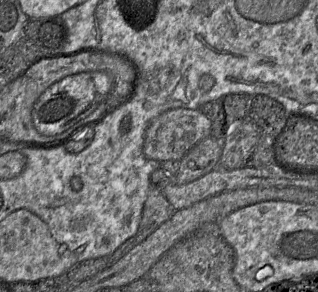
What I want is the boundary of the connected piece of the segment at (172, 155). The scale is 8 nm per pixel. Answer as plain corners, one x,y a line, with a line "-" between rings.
175,108
158,115
148,124
143,152
149,159
164,162
181,160
182,157
211,133
211,120
199,109

